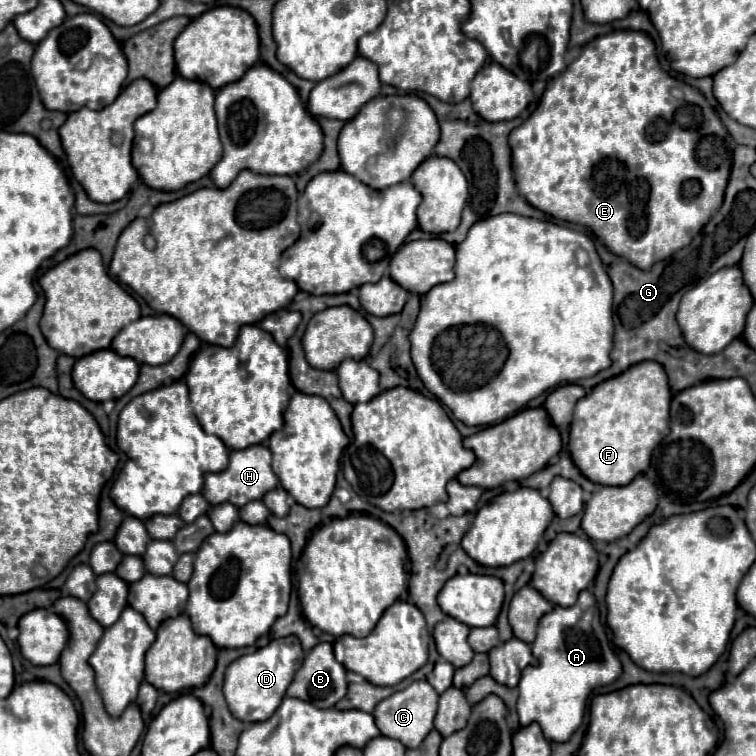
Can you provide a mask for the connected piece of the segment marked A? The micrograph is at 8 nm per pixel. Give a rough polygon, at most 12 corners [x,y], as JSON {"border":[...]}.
{"border":[[593,593],[539,621],[521,725],[567,741],[621,675]]}

